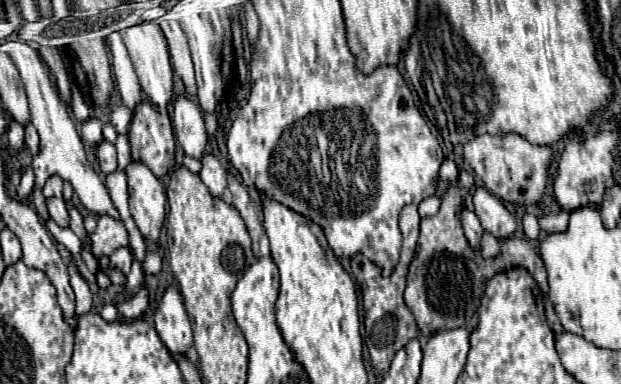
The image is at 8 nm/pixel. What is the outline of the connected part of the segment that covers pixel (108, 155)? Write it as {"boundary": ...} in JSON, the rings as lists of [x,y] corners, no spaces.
{"boundary":[[[102,141],[96,149],[96,157],[98,157],[98,163],[100,163],[100,169],[104,175],[108,173],[114,173],[118,169],[118,161],[116,161],[116,147],[114,143],[108,143],[108,141]]]}

